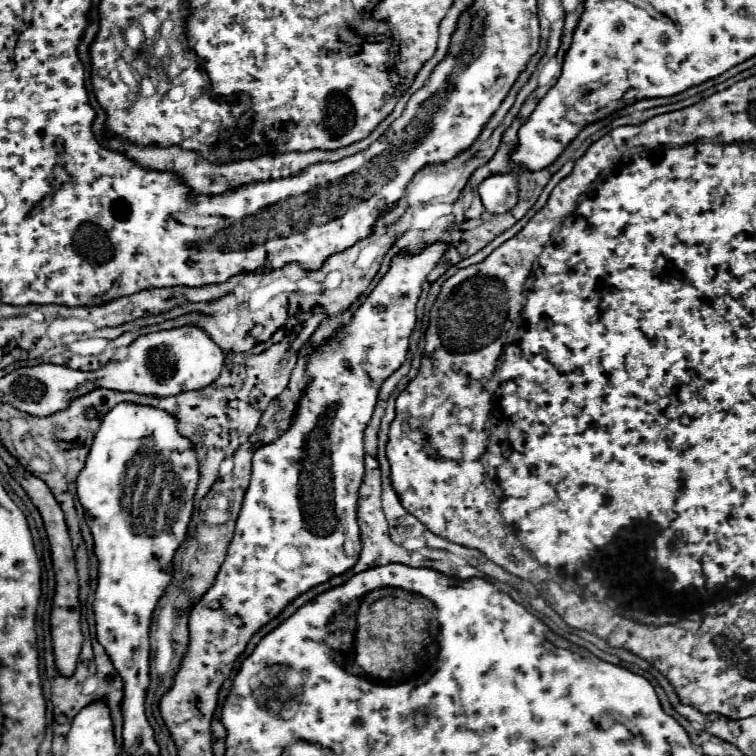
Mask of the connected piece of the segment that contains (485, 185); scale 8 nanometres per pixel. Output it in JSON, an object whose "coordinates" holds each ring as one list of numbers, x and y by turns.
{"coordinates":[[498,173,486,177,478,185,482,205,496,215,510,211,518,203,518,177,516,173]]}

